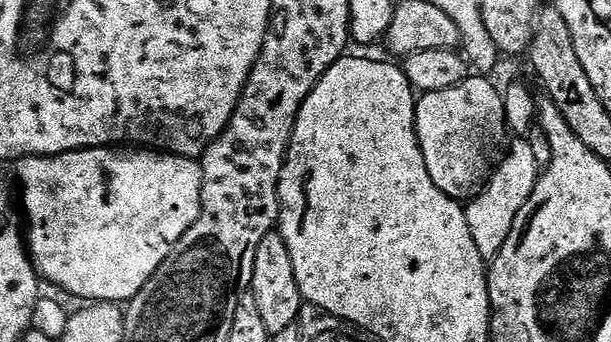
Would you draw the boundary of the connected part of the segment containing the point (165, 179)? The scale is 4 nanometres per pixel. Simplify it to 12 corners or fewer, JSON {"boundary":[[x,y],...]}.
{"boundary":[[18,159],[40,279],[126,304],[201,208],[196,159]]}

